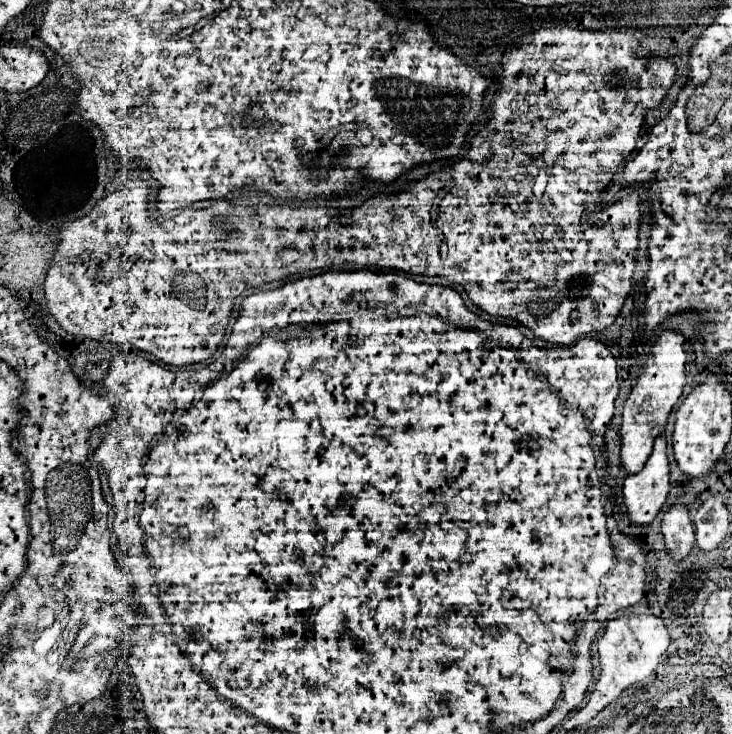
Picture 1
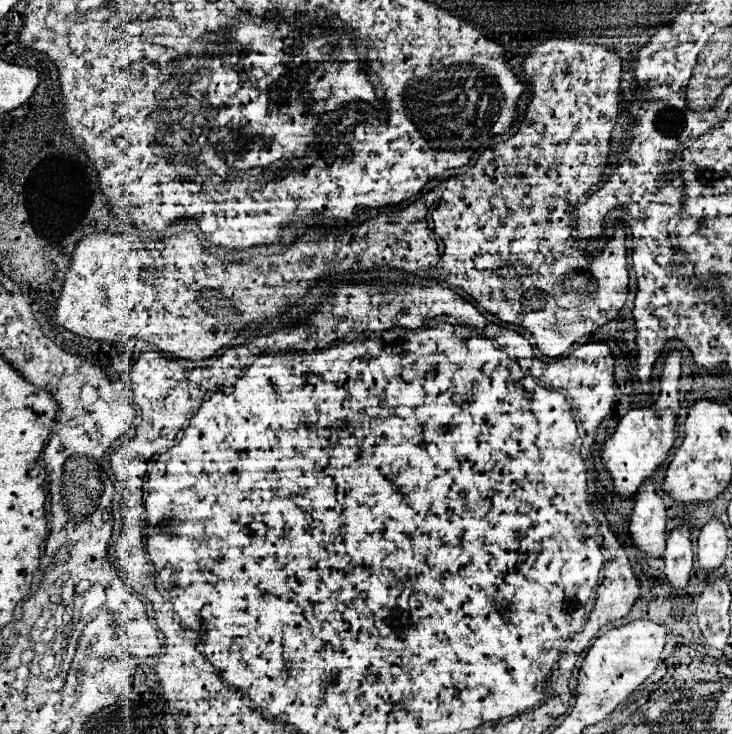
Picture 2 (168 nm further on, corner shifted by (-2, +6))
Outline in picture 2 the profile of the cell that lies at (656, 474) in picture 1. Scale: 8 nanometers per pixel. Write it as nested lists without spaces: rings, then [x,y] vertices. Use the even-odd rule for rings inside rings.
[[[648,479],[634,497],[636,507],[630,515],[630,539],[648,557],[664,557],[666,549],[666,507]]]

